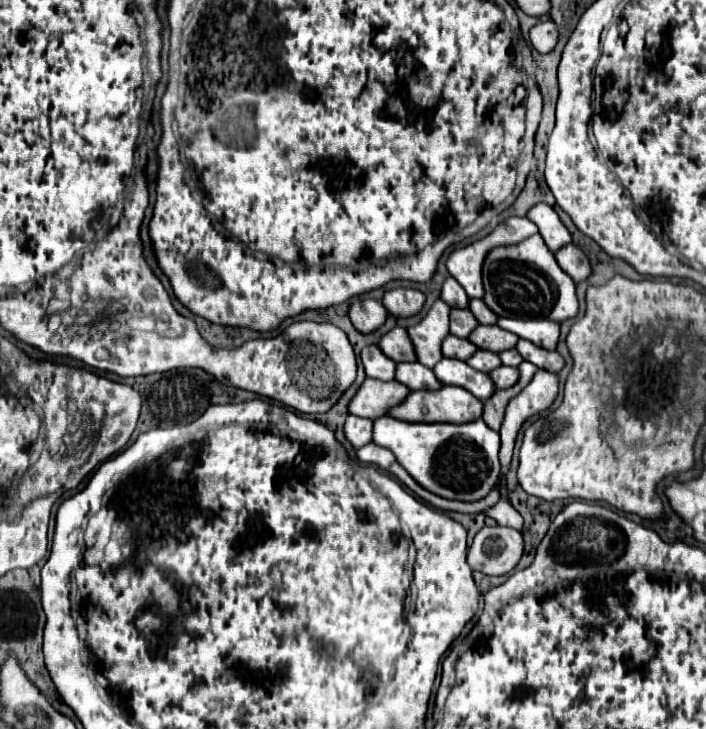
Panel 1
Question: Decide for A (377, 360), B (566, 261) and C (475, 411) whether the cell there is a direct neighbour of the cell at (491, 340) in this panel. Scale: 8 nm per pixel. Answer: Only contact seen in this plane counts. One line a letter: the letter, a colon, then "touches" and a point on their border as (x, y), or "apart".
A: apart
B: apart
C: apart

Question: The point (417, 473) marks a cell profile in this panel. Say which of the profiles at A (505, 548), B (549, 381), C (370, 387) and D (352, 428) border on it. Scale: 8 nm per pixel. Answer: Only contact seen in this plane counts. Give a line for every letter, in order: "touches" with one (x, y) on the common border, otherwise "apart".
A: apart
B: touches (499, 448)
C: touches (379, 416)
D: touches (371, 431)

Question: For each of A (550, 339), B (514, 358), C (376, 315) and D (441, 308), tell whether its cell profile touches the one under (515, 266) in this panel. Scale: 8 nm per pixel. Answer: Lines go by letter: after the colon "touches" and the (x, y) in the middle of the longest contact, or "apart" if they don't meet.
A: touches (530, 318)
B: apart
C: apart
D: apart

